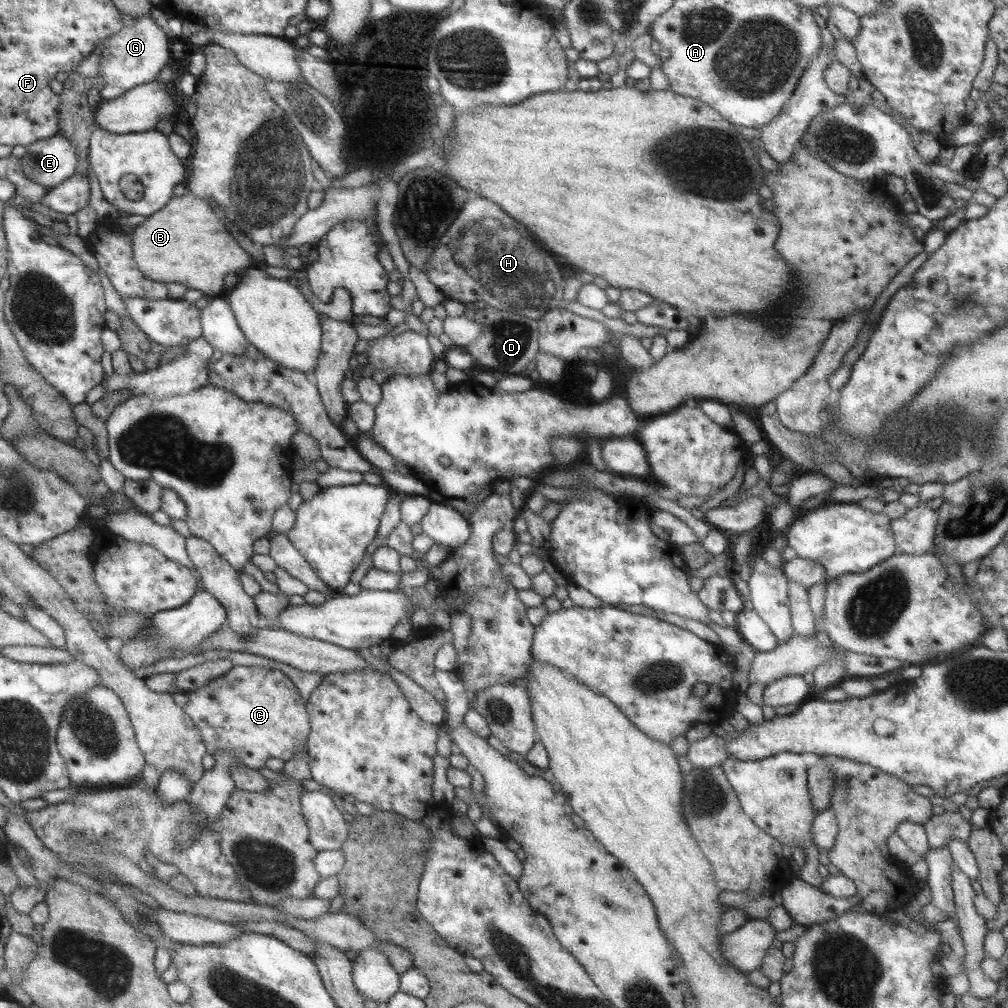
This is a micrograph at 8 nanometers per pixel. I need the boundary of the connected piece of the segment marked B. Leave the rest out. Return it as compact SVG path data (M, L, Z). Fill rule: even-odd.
M188 189L181 196L173 195L163 208L151 213L145 221L136 225L130 233L133 260L142 276L157 282L177 282L185 284L187 288L201 290L203 294L217 294L223 290L223 277L227 273L241 272L249 267L251 256L243 250L234 238L231 238L217 214L195 198Z

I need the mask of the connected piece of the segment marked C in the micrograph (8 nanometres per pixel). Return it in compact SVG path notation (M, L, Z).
M232 665L225 674L187 695L185 716L193 722L207 754L222 751L239 765L258 769L269 758L287 762L306 749L310 726L305 701L281 670Z

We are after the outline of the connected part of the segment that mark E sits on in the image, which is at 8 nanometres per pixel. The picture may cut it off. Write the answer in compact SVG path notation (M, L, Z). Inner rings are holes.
M57 132L54 136L47 139L42 139L33 142L33 144L27 145L27 152L19 160L19 166L21 166L21 172L33 180L35 184L41 184L41 186L54 187L57 184L70 178L77 166L77 154L75 154L75 146L65 138L60 136L61 133Z

